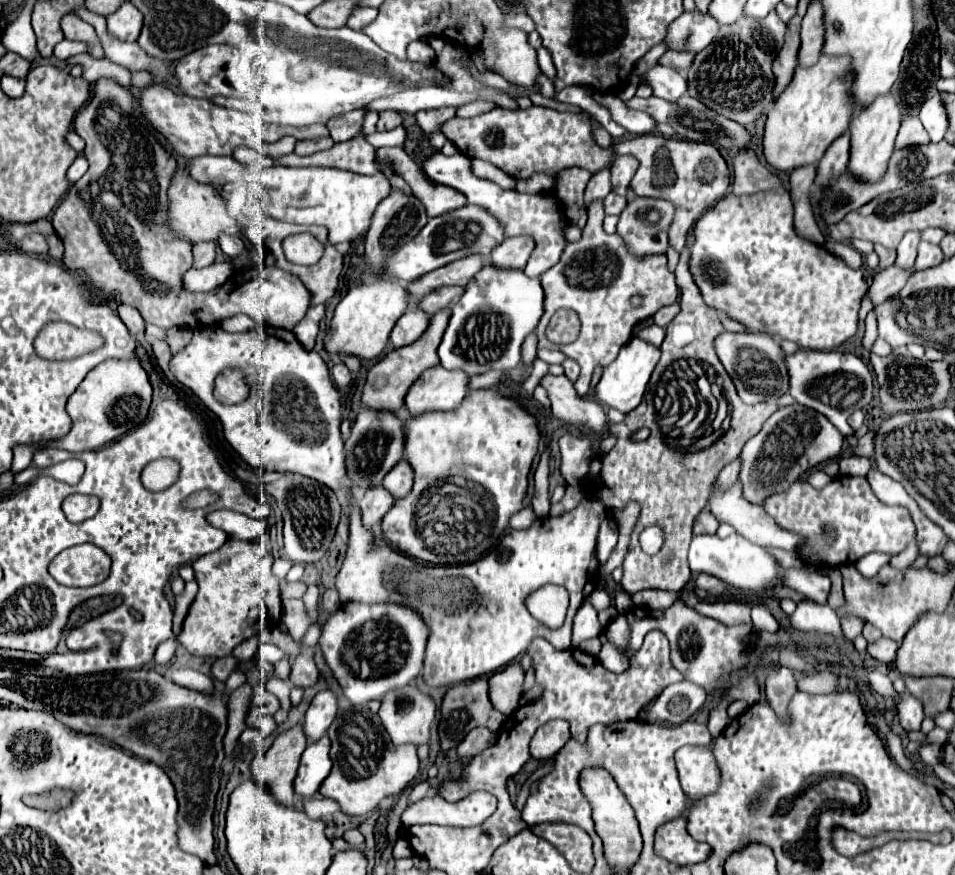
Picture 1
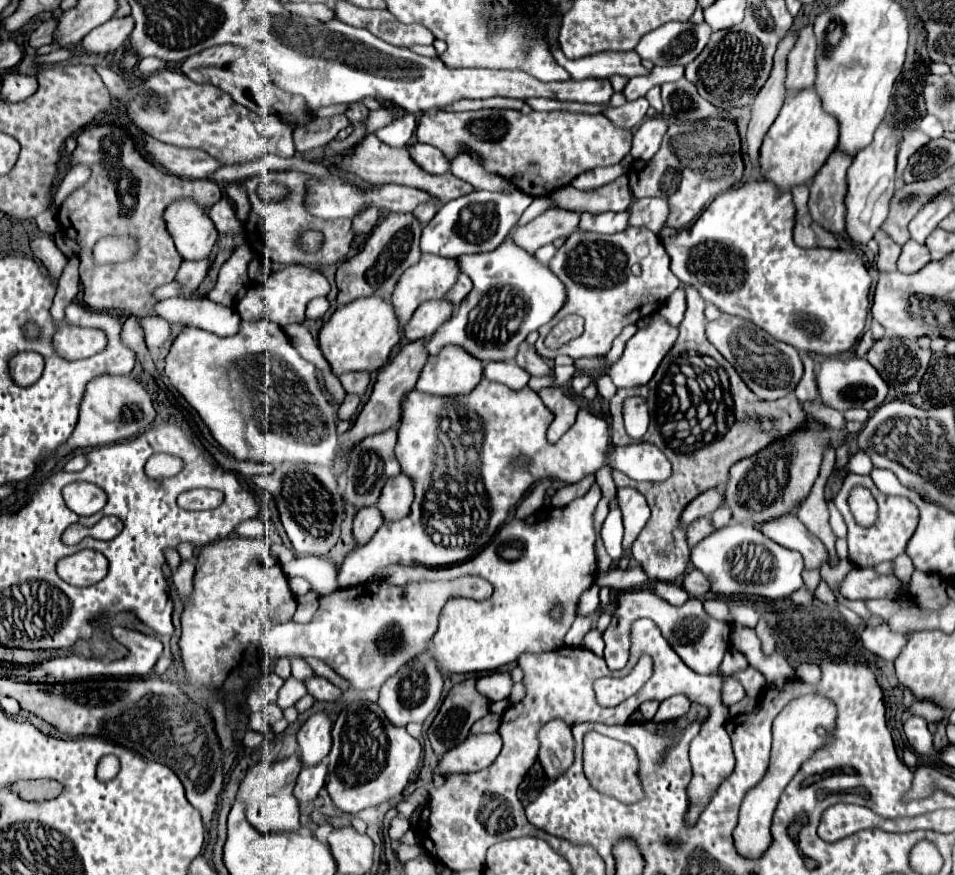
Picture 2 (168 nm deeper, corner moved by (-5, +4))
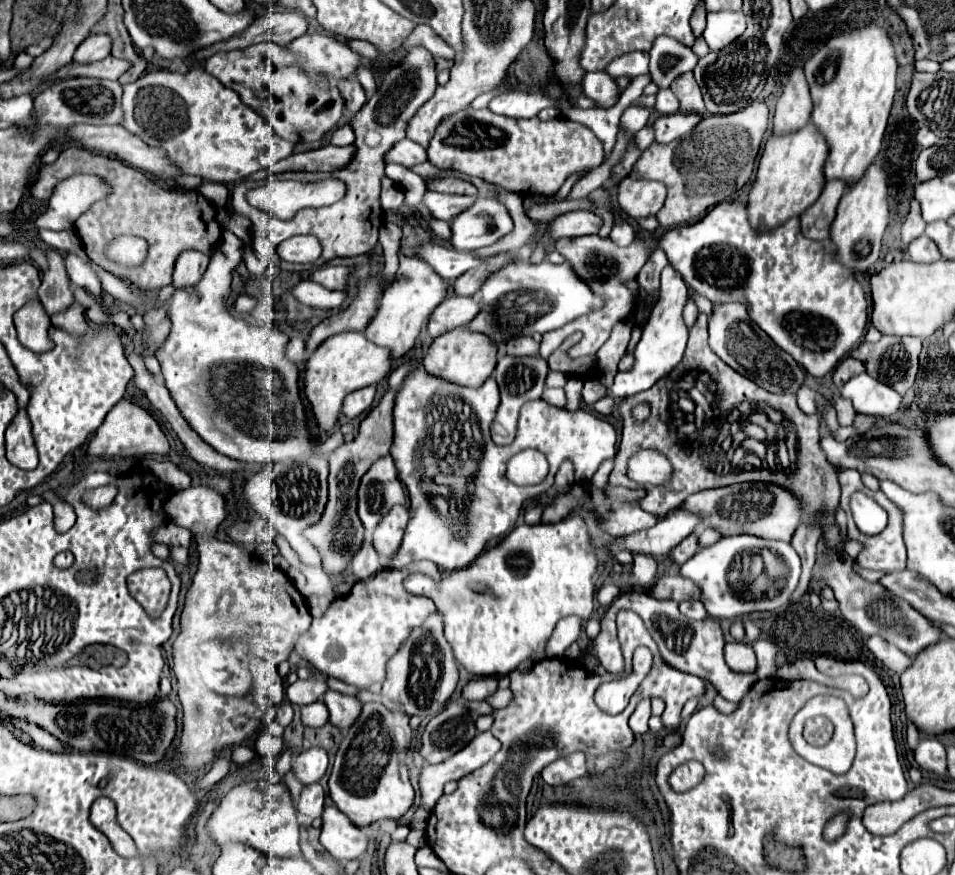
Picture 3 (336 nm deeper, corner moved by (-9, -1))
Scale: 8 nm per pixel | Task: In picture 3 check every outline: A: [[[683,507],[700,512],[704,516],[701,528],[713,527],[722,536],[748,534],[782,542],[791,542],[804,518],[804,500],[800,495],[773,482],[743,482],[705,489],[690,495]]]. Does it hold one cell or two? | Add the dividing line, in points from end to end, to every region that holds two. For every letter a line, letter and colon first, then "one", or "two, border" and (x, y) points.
A: one

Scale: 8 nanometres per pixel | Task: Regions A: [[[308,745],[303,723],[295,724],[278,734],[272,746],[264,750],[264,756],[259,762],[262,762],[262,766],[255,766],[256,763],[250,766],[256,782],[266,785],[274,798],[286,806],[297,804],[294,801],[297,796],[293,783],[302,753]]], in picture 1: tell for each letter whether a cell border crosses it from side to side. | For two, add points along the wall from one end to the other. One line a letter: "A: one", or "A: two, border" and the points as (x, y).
A: one

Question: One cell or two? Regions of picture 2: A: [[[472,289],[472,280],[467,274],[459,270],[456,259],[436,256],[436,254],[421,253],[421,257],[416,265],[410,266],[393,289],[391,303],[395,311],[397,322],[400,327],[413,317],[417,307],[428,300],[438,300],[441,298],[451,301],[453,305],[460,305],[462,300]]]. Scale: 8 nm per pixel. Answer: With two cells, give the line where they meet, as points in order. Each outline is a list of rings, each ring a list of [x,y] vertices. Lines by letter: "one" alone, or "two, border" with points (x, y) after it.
A: two, border (461, 273), (456, 277), (456, 281), (444, 297)

